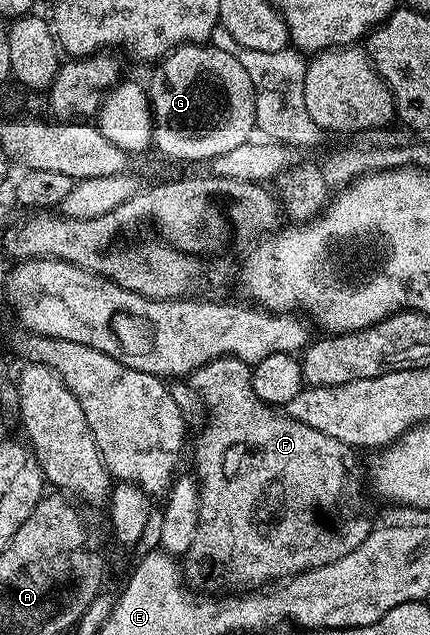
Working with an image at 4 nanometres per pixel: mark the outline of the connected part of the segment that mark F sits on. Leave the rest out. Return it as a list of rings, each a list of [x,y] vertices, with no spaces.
[[[217,357],[188,377],[205,412],[210,412],[194,449],[194,461],[198,464],[198,526],[190,549],[184,554],[185,576],[187,573],[195,586],[215,581],[226,584],[230,591],[265,587],[306,569],[344,559],[348,551],[354,551],[368,539],[372,528],[358,494],[362,485],[354,474],[355,454],[351,446],[265,405],[252,391],[251,372],[251,366],[240,359]]]

